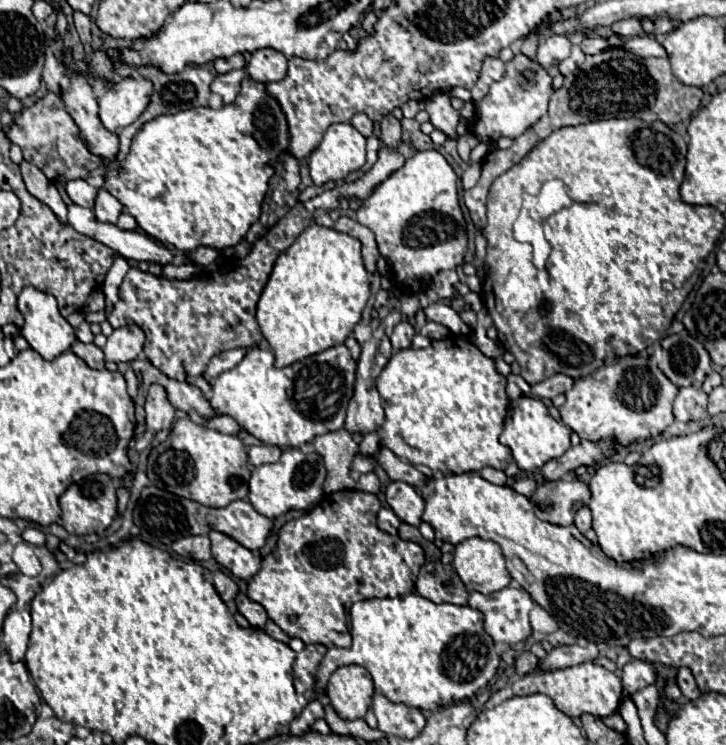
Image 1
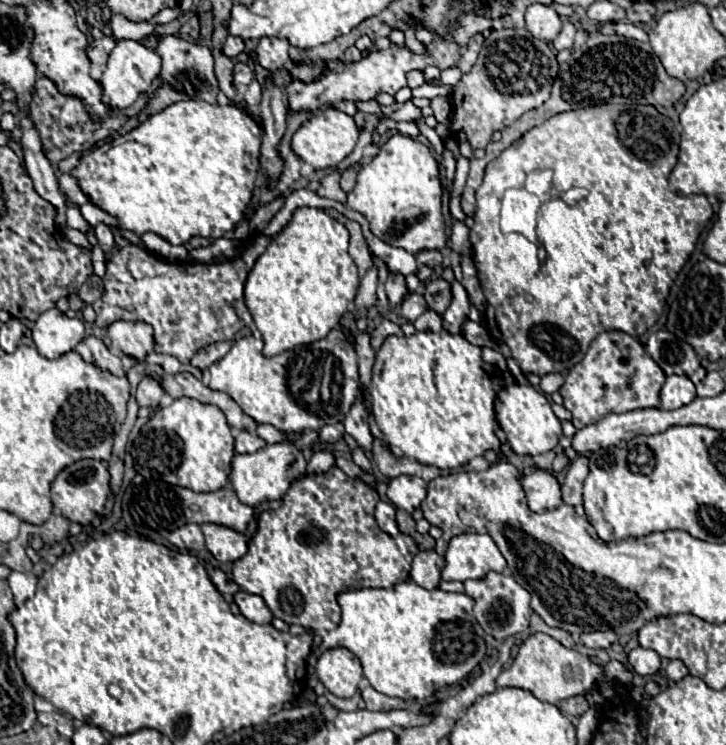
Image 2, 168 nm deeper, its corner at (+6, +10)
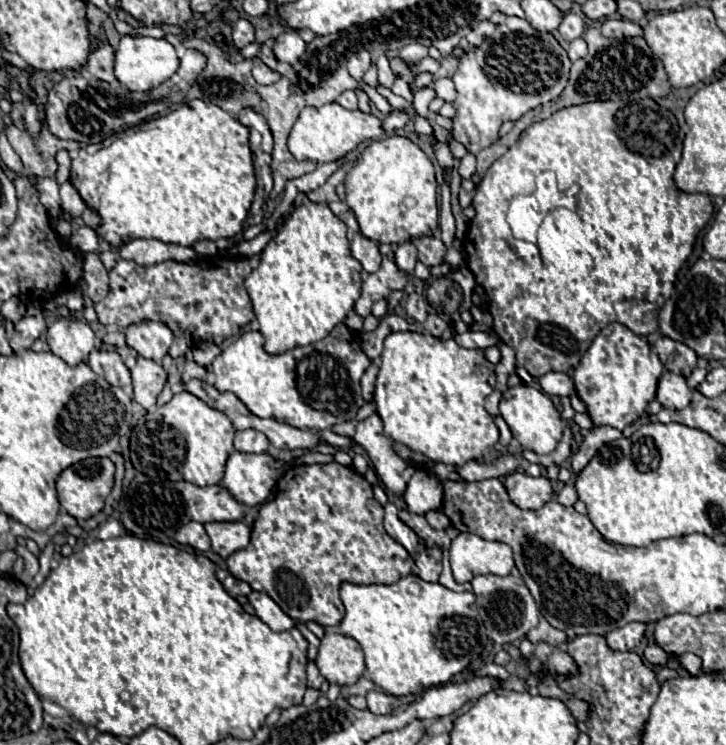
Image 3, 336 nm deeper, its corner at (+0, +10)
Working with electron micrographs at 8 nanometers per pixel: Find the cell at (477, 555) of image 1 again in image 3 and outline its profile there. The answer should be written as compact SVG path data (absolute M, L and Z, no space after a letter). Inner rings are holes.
M462 532L450 544L450 566L458 584L470 582L480 574L508 576L514 568L512 548L502 542L490 542L476 534Z

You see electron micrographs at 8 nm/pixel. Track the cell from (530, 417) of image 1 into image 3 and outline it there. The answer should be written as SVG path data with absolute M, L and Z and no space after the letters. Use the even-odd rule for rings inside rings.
M520 384L516 388L510 388L502 396L498 410L500 410L502 418L508 422L510 430L512 430L512 436L526 450L532 450L536 454L550 454L556 448L558 440L562 438L562 428L564 426L562 426L560 412L554 408L552 400L544 392L540 392L540 390L532 388L532 386Z

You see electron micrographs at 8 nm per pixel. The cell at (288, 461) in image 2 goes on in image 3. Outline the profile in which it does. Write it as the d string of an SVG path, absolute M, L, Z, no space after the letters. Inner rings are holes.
M232 452L226 462L222 486L234 500L246 506L262 504L274 488L278 476L286 470L286 462L276 462L270 454Z

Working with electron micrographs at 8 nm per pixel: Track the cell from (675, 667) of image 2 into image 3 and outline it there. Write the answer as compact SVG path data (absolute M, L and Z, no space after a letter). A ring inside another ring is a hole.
M684 654L682 658L680 658L680 662L682 662L682 666L692 674L692 676L698 676L700 672L702 672L702 660L696 656L696 654Z

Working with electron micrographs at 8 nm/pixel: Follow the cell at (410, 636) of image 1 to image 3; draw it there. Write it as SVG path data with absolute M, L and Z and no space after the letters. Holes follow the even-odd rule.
M410 574L390 586L360 586L344 582L340 586L340 598L344 602L346 614L338 624L338 630L344 636L354 638L362 646L366 658L366 672L370 680L386 694L420 694L426 688L444 684L452 676L460 674L484 650L486 628L478 614L476 596L472 592L452 592L440 582L426 582L416 574Z

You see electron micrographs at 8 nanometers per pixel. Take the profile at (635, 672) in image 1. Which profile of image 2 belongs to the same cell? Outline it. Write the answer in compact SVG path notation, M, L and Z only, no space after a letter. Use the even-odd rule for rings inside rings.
M638 646L628 652L628 666L632 672L640 676L652 676L660 668L660 656L654 650L646 650Z

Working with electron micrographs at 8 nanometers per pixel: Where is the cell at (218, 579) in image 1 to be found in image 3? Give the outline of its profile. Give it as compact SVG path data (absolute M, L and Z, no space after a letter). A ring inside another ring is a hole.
M228 575L226 580L222 582L225 590L233 597L243 595L247 596L252 592L252 588L245 582L236 580L232 575Z

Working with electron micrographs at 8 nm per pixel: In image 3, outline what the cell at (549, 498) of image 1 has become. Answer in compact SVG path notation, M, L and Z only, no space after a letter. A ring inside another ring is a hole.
M512 472L506 476L504 486L508 490L510 500L524 510L536 510L544 506L544 502L552 500L552 486L550 480L540 476L532 478L526 472Z

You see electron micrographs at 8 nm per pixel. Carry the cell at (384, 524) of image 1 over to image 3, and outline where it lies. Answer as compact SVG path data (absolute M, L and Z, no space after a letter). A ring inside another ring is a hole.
M388 502L388 506L384 506L386 508L386 516L384 516L384 528L386 528L386 532L396 540L396 542L400 542L412 556L416 556L418 554L418 536L398 518L398 510L396 510L396 506L394 504L390 504Z

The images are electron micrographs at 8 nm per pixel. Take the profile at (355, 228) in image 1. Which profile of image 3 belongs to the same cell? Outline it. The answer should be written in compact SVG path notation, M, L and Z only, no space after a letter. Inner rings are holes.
M342 212L342 214L338 214L338 218L348 226L348 240L350 240L352 256L356 260L360 260L360 264L366 272L376 272L380 268L380 262L382 262L382 254L378 250L378 244L360 234L352 212Z

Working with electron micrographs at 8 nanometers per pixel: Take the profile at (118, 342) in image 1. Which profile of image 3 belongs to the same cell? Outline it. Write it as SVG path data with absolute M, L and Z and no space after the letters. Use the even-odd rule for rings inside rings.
M138 322L126 328L126 342L134 348L142 358L162 362L168 354L168 348L174 340L172 330L164 322Z

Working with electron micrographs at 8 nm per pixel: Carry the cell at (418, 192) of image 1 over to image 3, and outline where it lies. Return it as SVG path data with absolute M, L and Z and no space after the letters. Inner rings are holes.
M390 136L366 146L356 166L346 174L344 186L346 202L358 220L360 232L374 242L400 244L404 238L428 236L438 228L434 166L404 136Z

